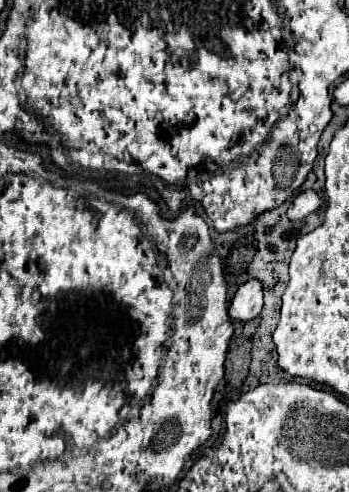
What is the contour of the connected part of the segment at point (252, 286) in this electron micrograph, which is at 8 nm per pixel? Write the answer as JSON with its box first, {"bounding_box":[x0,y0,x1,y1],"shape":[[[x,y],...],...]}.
{"bounding_box":[229,279,263,321],"shape":[[[249,279],[247,283],[243,283],[229,307],[229,315],[231,319],[241,319],[241,321],[249,321],[255,319],[263,309],[263,283],[259,279]]]}

